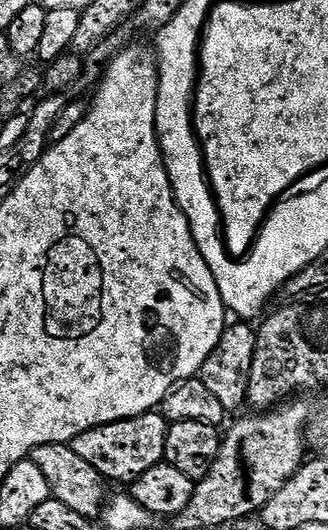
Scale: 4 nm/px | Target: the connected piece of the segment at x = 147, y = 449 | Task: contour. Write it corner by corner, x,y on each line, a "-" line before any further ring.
159,411
142,413
140,417
127,417
108,425
98,425
70,441
70,447
85,459
108,482
124,481
130,483
151,467
165,461
165,439
168,420

